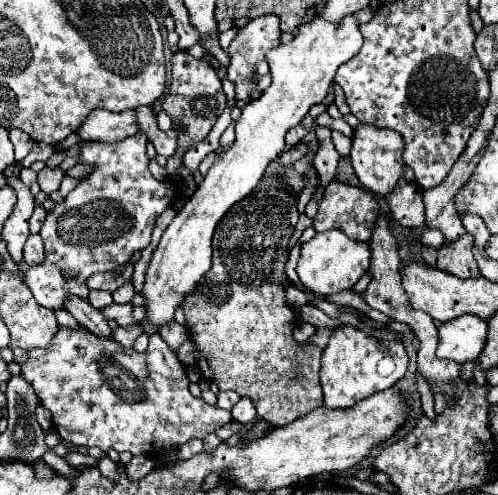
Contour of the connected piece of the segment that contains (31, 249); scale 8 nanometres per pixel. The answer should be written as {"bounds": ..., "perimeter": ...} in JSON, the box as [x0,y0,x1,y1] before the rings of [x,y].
{"bounds":[23,234,43,266],"perimeter":[[[31,234],[25,242],[25,250],[23,250],[23,258],[29,266],[35,266],[43,260],[43,240],[37,234]]]}

